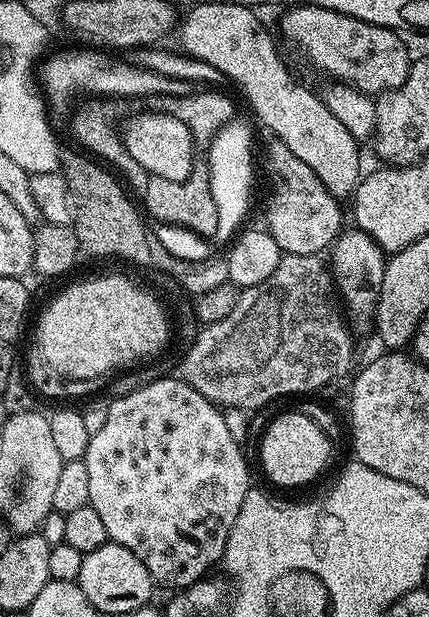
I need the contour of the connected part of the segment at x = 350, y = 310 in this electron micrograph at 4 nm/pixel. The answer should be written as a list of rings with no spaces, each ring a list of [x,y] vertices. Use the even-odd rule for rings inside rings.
[[[356,229],[342,230],[331,248],[331,270],[335,290],[343,304],[344,314],[354,328],[361,331],[370,330],[373,314],[377,311],[379,293],[383,285],[386,252],[367,233]]]

